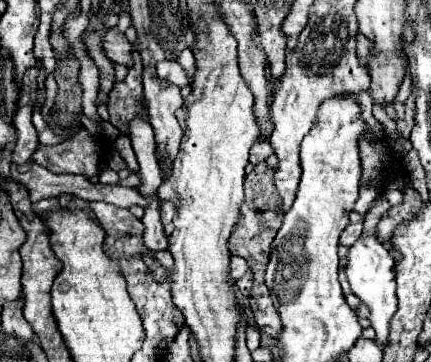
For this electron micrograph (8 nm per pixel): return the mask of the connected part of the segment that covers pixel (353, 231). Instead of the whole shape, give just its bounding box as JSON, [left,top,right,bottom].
[339,221,363,247]

